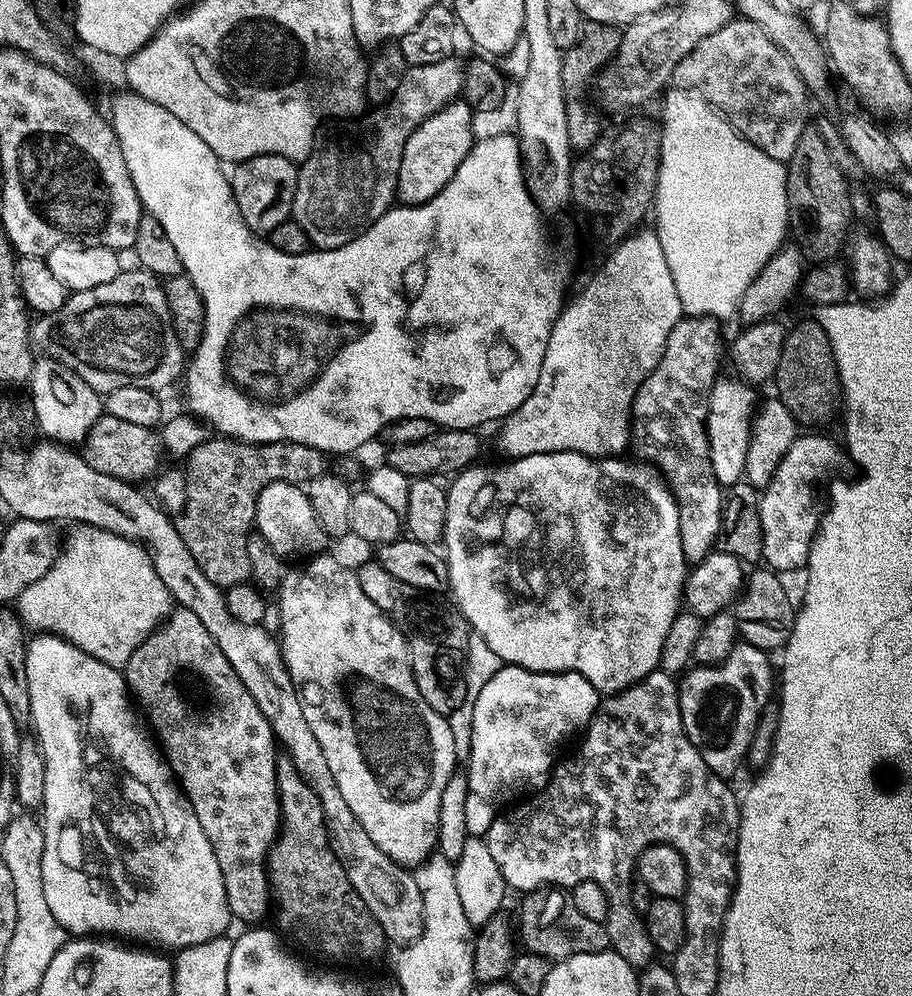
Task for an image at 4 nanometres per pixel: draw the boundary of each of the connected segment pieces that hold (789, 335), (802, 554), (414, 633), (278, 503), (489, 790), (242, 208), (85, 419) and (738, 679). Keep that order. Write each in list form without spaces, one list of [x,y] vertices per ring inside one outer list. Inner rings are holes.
[[[808,318],[808,320],[802,321],[801,324],[796,324],[793,328],[789,327],[787,329],[784,345],[781,348],[781,360],[777,364],[774,375],[775,382],[775,395],[786,406],[786,410],[790,410],[790,414],[796,419],[797,425],[804,427],[805,424],[805,429],[816,430],[819,429],[819,424],[826,423],[835,414],[836,404],[838,408],[842,400],[840,375],[830,346],[830,338],[826,338],[826,330],[822,330],[822,326],[816,319]]]
[[[808,432],[797,435],[758,500],[759,520],[763,530],[761,559],[771,571],[778,574],[798,569],[801,571],[807,565],[820,521],[818,512],[816,514],[808,510],[808,498],[814,488],[814,478],[823,471],[832,469],[840,458],[837,448],[826,437],[816,435],[820,434]]]
[[[378,562],[357,567],[355,573],[362,590],[366,590],[366,598],[384,611],[407,640],[412,673],[416,676],[416,685],[422,698],[426,698],[430,710],[448,717],[451,712],[458,710],[458,706],[462,706],[466,698],[464,662],[468,655],[470,635],[468,621],[460,609],[447,599],[440,600],[444,598],[414,586],[406,586],[406,582],[398,582],[398,578],[394,578],[394,574],[388,573]]]
[[[289,480],[270,482],[260,492],[256,503],[255,531],[270,544],[274,554],[281,558],[288,556],[319,556],[330,544],[330,537],[324,533],[318,518],[314,514],[314,506],[310,506],[310,498],[299,484],[291,484]]]
[[[502,666],[498,670],[498,674],[494,674],[494,678],[490,678],[490,682],[486,682],[486,686],[482,686],[482,690],[474,702],[474,710],[472,711],[472,745],[470,746],[470,754],[466,761],[466,775],[468,777],[466,830],[468,831],[469,837],[487,837],[490,826],[496,820],[501,809],[511,805],[517,798],[524,798],[529,794],[535,794],[539,792],[541,788],[545,788],[545,786],[548,785],[548,777],[552,775],[552,769],[555,768],[558,763],[558,755],[556,756],[555,748],[562,747],[575,732],[580,734],[587,729],[589,722],[592,721],[593,716],[596,715],[597,708],[600,707],[601,699],[601,693],[597,692],[594,686],[590,686],[590,682],[586,678],[582,678],[582,674],[578,674],[577,672],[532,672],[529,668]]]
[[[262,154],[239,161],[233,168],[236,169],[230,172],[230,183],[234,202],[252,232],[266,234],[274,230],[274,226],[290,219],[294,190],[298,186],[297,161],[287,160],[278,154]]]
[[[53,358],[44,360],[33,365],[28,380],[36,420],[41,430],[48,435],[45,437],[51,441],[63,444],[81,443],[103,413],[104,402],[101,393],[93,390],[77,372],[65,367],[60,361]]]
[[[737,643],[732,653],[715,666],[692,666],[678,684],[680,717],[690,742],[702,754],[702,762],[715,776],[728,778],[739,764],[745,763],[748,747],[764,707],[774,692],[769,653],[752,644]]]

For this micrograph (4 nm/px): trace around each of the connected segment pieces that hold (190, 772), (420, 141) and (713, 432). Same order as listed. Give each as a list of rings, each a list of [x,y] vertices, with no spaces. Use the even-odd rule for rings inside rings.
[[[177,607],[175,610],[169,611],[163,623],[151,632],[142,642],[142,646],[138,646],[138,650],[134,650],[134,654],[130,654],[130,662],[122,671],[128,682],[129,693],[134,697],[139,711],[143,713],[146,720],[146,715],[148,715],[149,721],[147,720],[147,723],[164,753],[164,759],[171,766],[184,795],[194,806],[194,814],[198,814],[198,822],[202,822],[202,830],[206,830],[206,838],[210,838],[214,858],[218,858],[218,870],[222,870],[222,882],[226,886],[229,913],[235,919],[237,916],[238,919],[245,920],[245,925],[248,926],[263,921],[260,919],[267,912],[269,915],[270,912],[270,885],[266,865],[268,863],[268,851],[272,848],[272,844],[276,841],[280,831],[280,796],[276,792],[278,741],[272,735],[272,727],[269,726],[262,710],[258,710],[258,702],[254,702],[254,698],[250,698],[250,690],[246,690],[246,686],[242,686],[242,678],[238,678],[234,666],[230,666],[230,662],[226,662],[226,654],[222,654],[218,642],[210,634],[210,630],[206,630],[206,626],[202,626],[202,618],[198,618],[198,614],[194,614],[189,608]]]
[[[453,102],[440,112],[427,116],[418,126],[418,130],[410,134],[406,150],[402,150],[402,166],[398,166],[396,200],[401,205],[424,204],[452,181],[458,166],[462,166],[474,143],[472,119],[474,113],[469,104]]]
[[[717,379],[708,396],[708,453],[712,459],[712,469],[716,481],[722,486],[735,486],[744,480],[746,466],[746,450],[748,439],[752,436],[752,421],[758,408],[757,390],[751,383],[743,379]]]

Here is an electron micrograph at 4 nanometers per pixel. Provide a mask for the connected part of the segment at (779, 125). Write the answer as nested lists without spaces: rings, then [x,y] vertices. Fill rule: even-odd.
[[[733,18],[722,30],[702,38],[702,42],[678,62],[672,84],[706,98],[740,135],[775,160],[790,160],[798,138],[810,124],[810,95],[798,70],[767,37],[762,26],[752,20]]]

